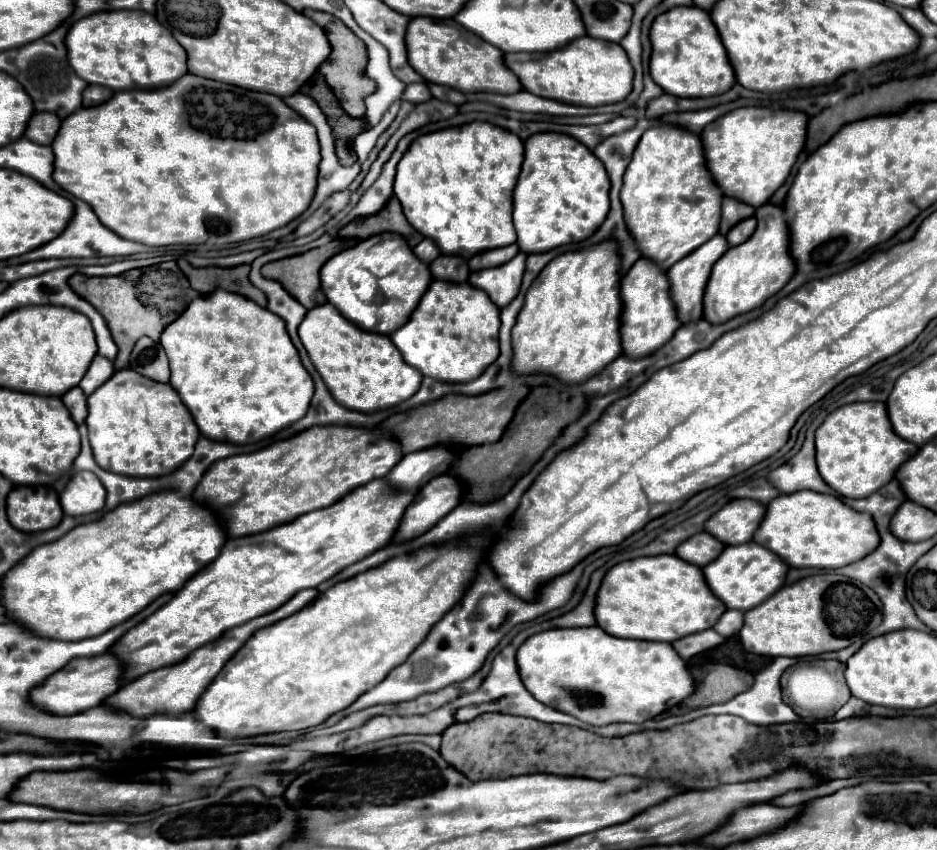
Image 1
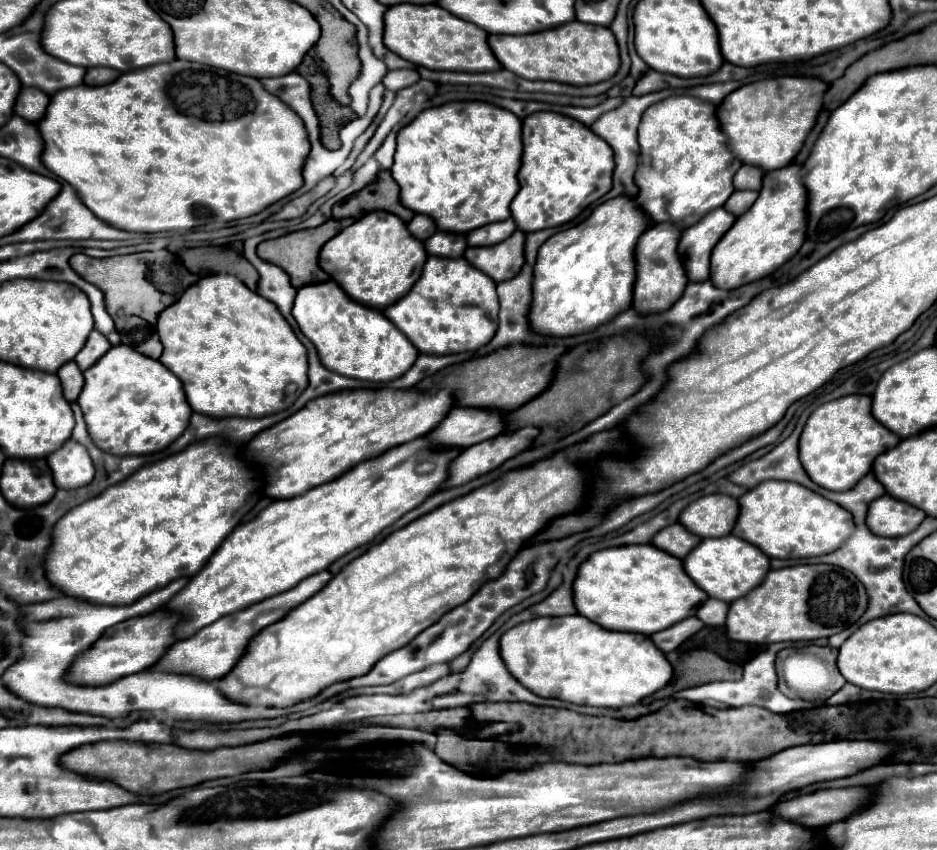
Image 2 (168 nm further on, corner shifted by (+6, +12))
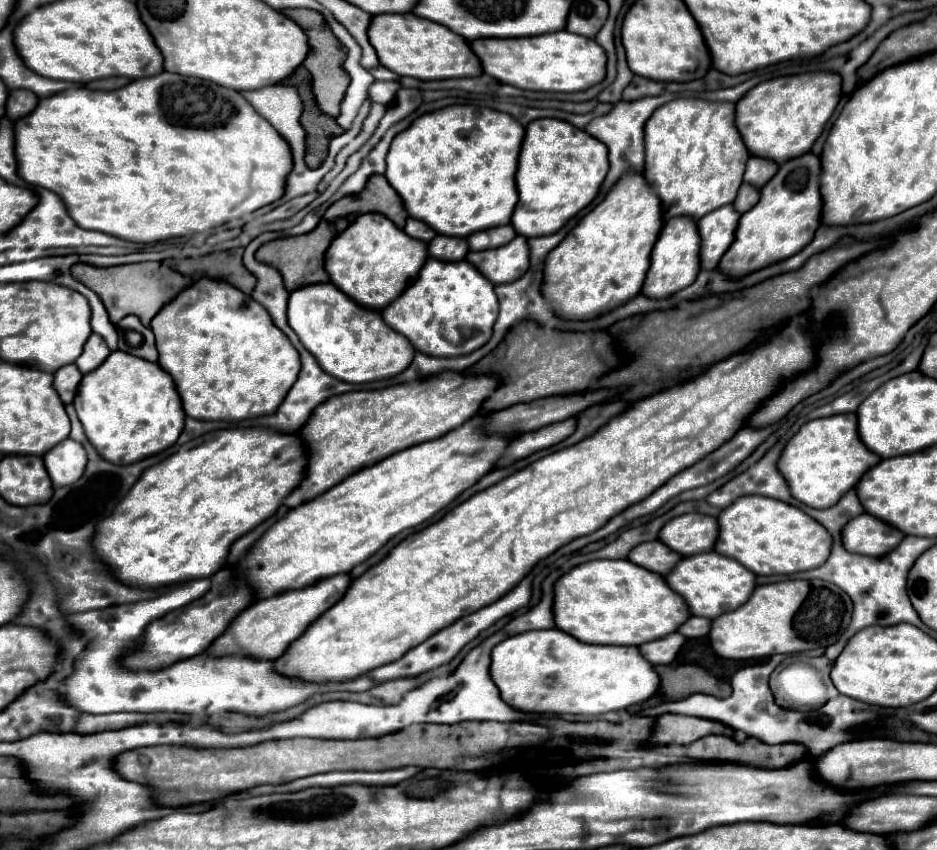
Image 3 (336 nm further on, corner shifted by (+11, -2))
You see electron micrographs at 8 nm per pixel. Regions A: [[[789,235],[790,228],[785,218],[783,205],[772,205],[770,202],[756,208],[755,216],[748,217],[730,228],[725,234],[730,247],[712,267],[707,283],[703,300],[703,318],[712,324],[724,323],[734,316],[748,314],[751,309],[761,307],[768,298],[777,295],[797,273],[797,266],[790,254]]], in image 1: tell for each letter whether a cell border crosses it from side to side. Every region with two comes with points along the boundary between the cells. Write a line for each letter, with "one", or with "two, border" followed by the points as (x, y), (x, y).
A: two, border (755, 215), (756, 226), (753, 233), (740, 244), (730, 247)

